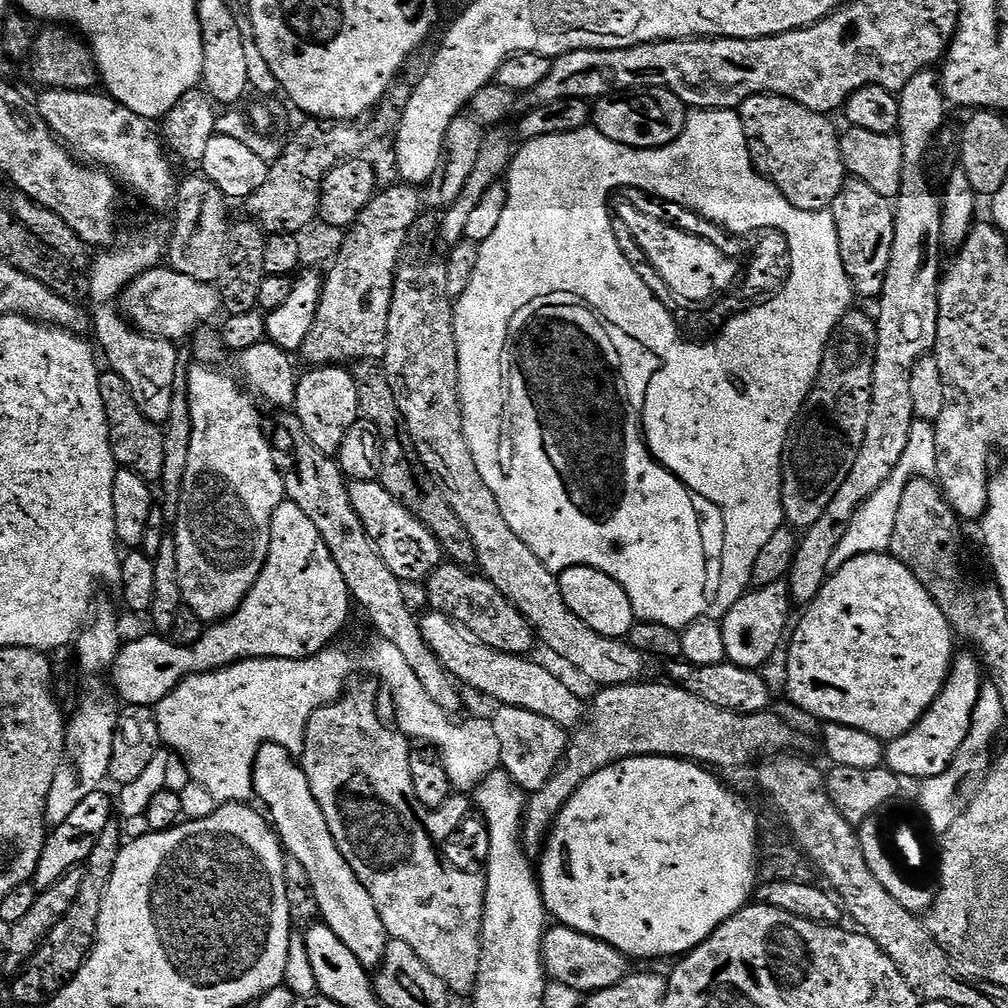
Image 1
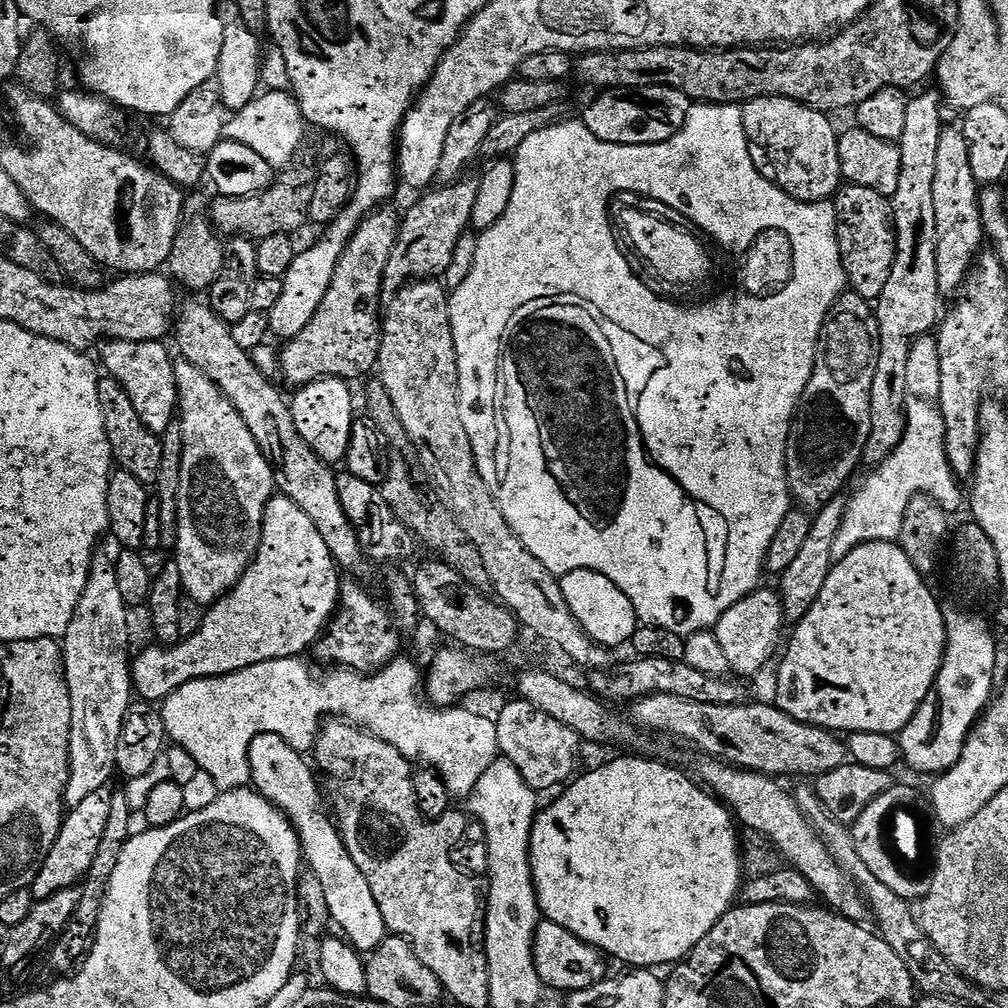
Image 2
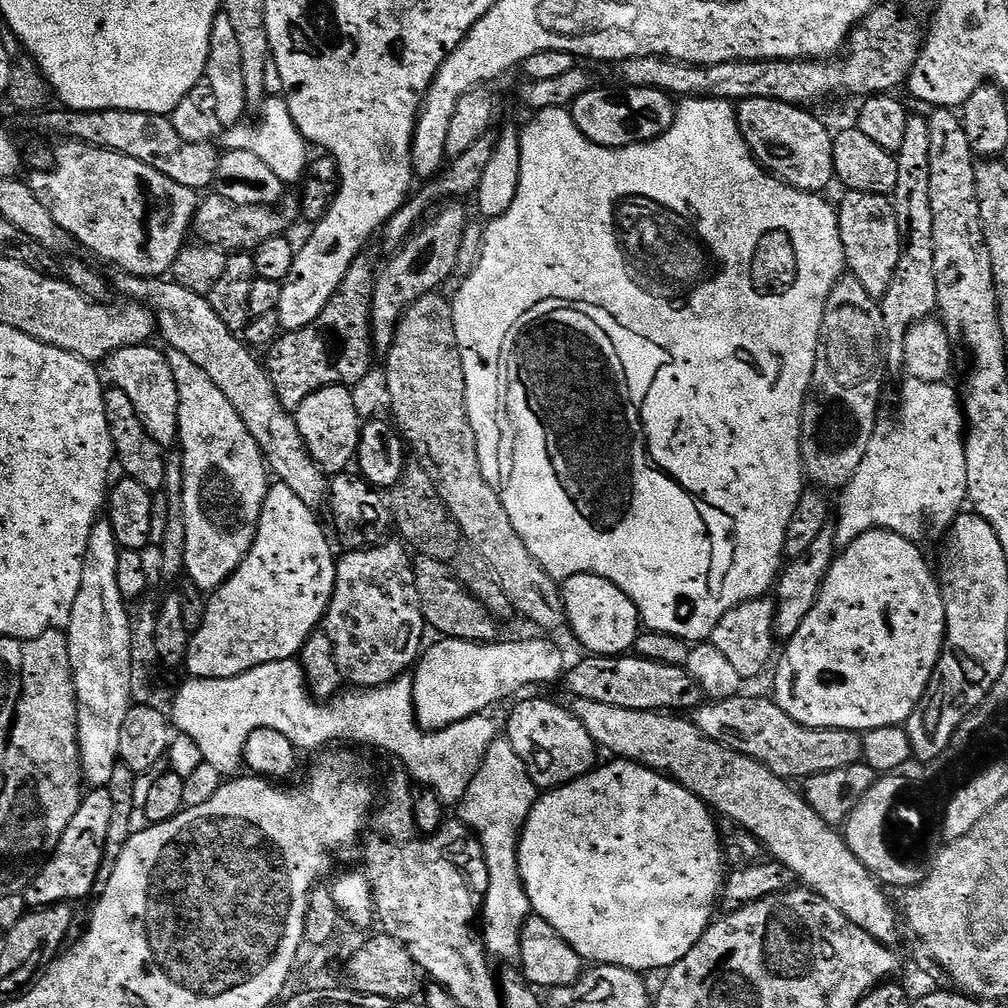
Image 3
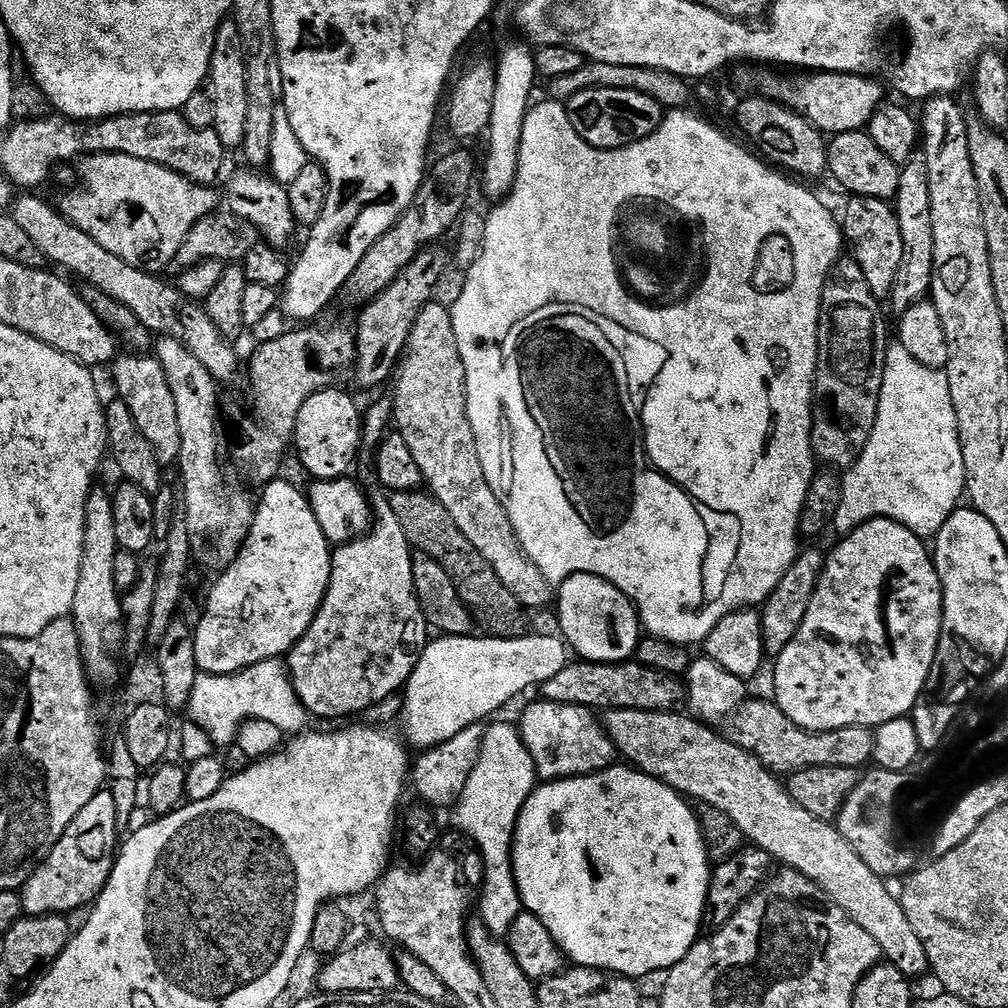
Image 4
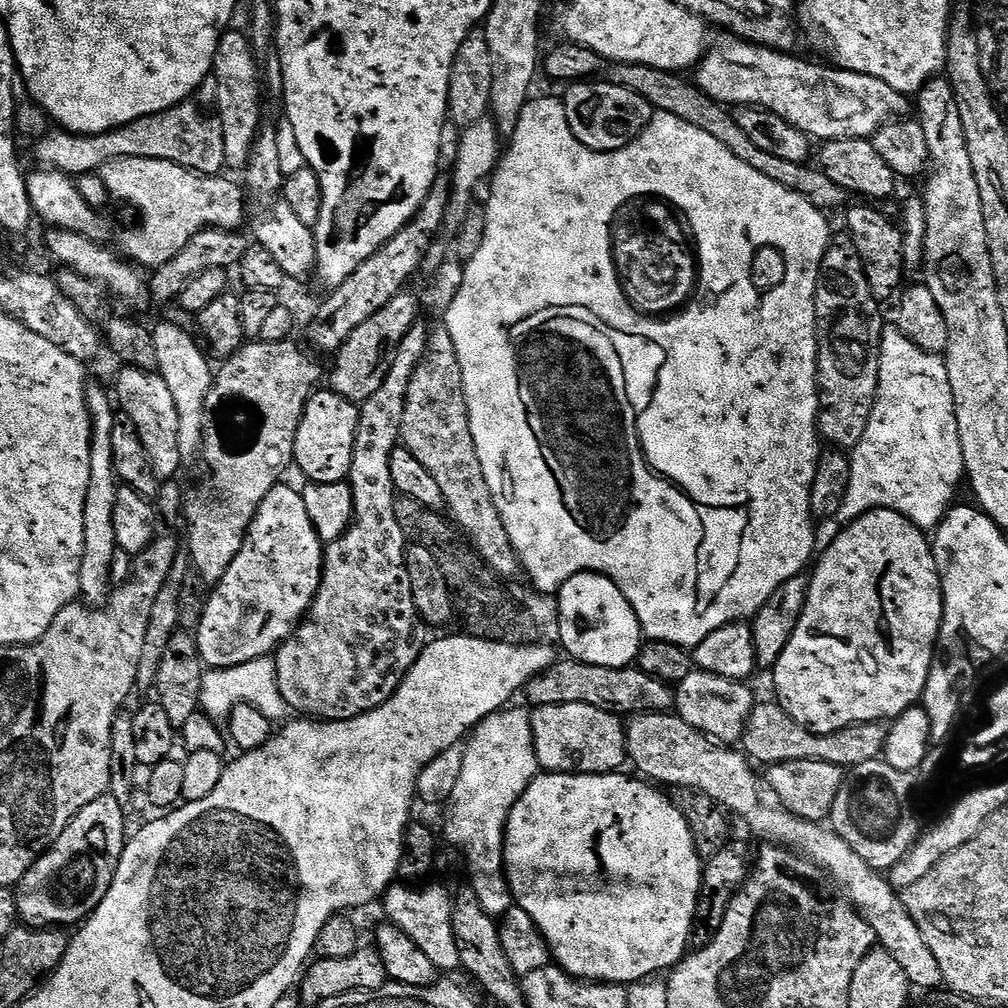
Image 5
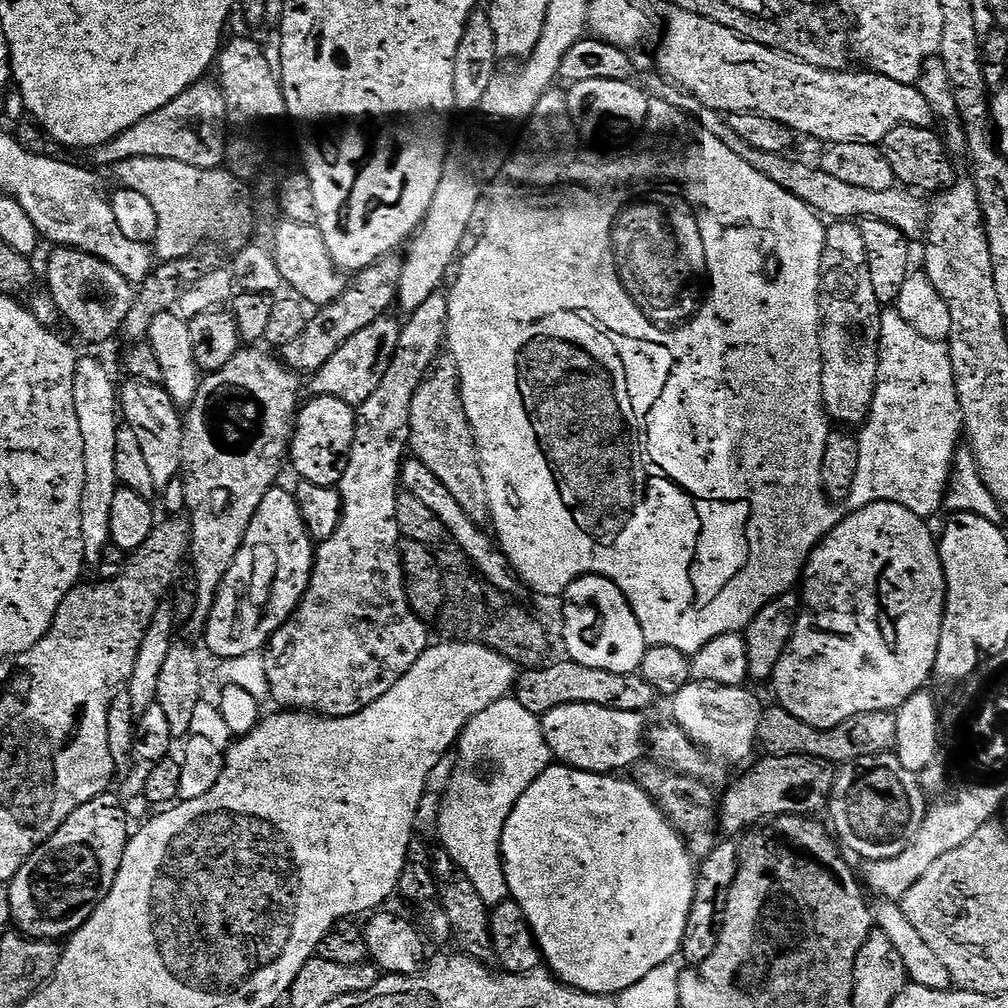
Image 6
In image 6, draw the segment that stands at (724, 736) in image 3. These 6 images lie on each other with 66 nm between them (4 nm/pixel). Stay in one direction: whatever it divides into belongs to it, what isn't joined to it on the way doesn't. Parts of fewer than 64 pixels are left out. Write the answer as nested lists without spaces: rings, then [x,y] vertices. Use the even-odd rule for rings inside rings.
[[[765,707],[760,714],[756,739],[759,747],[769,756],[812,756],[833,766],[849,764],[858,758],[870,758],[874,754],[892,752],[896,747],[898,722],[896,712],[871,712],[858,714],[833,728],[811,728],[785,708]]]

